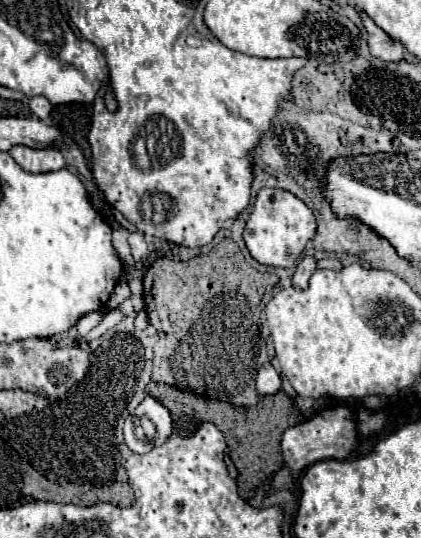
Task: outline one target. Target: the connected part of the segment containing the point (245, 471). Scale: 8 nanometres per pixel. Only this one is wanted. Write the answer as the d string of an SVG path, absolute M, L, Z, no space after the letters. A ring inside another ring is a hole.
M154 381L148 383L146 393L162 401L162 405L166 405L178 432L193 433L202 423L210 422L224 433L230 449L230 459L238 469L238 489L240 489L238 493L242 499L252 497L254 487L284 465L280 451L280 437L288 427L300 423L300 411L284 391L260 397L260 401L254 407L236 407L218 399L204 401L204 397Z

